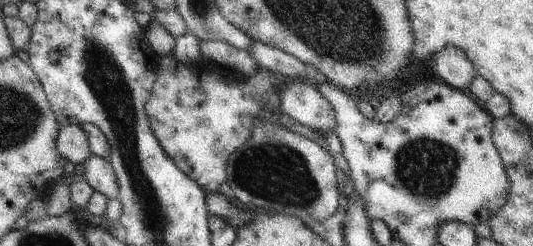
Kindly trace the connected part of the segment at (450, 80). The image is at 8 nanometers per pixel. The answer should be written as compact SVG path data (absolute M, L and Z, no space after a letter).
M446 46L441 52L434 55L432 61L436 66L436 75L444 84L455 90L467 91L476 73L472 63L460 48Z

